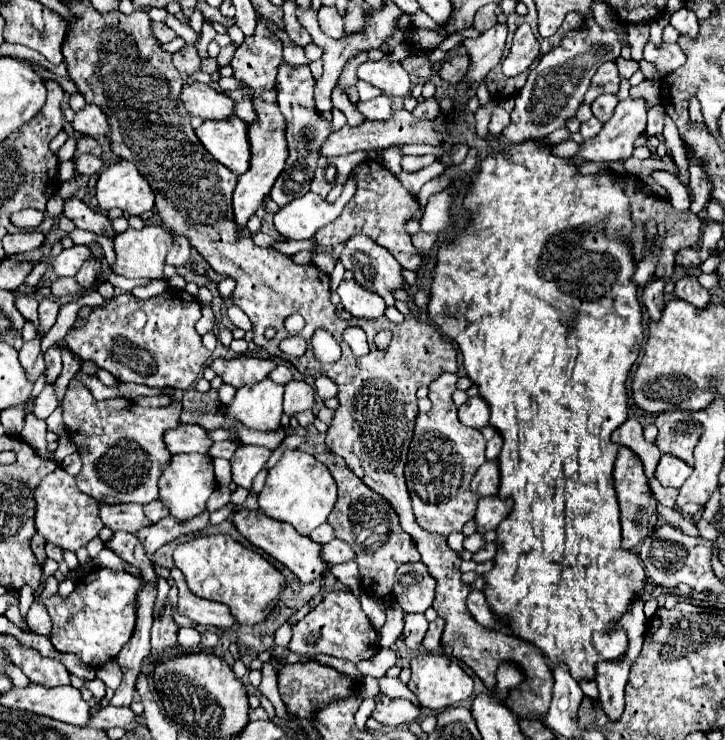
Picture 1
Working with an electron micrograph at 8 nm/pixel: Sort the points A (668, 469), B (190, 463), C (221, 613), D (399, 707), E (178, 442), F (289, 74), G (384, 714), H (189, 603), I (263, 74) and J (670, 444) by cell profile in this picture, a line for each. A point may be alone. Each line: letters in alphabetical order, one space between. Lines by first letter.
A
B
C H
D G
E
F
I
J

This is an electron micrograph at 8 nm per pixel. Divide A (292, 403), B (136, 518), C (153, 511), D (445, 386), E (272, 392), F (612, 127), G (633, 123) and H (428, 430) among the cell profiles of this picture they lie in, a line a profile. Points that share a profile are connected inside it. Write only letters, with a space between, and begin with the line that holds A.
A
B
C
D H
E
F G

